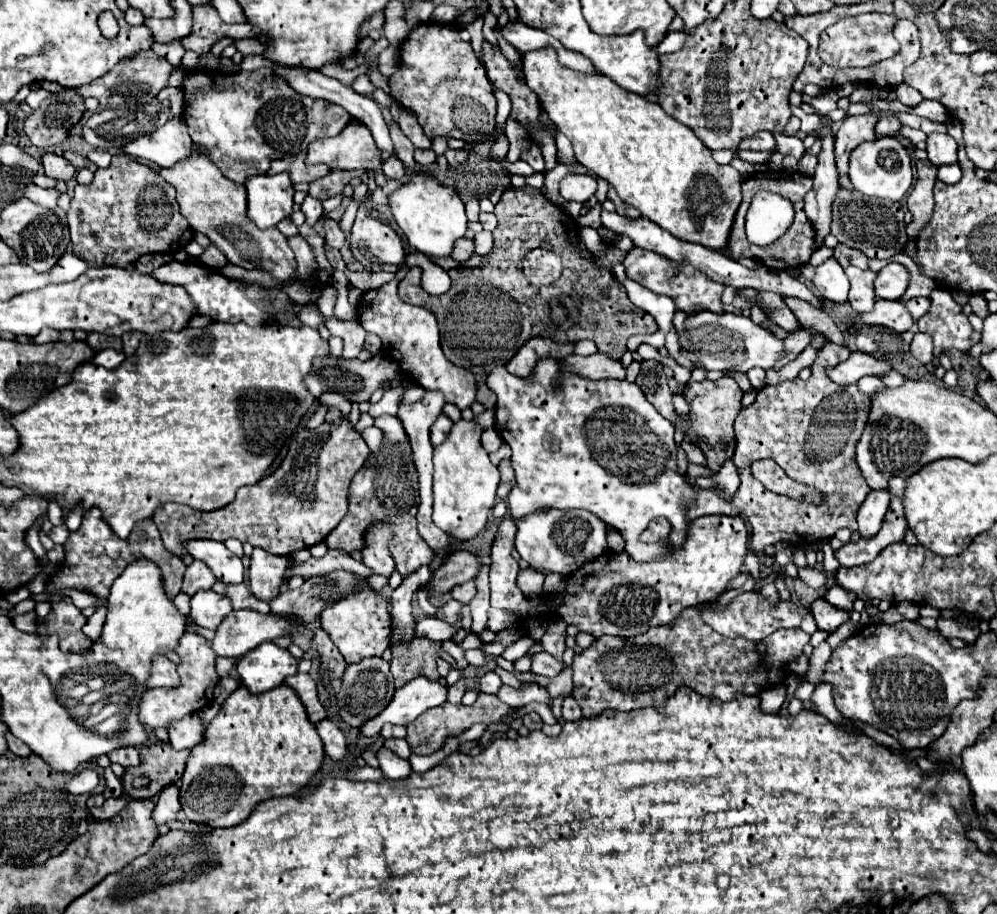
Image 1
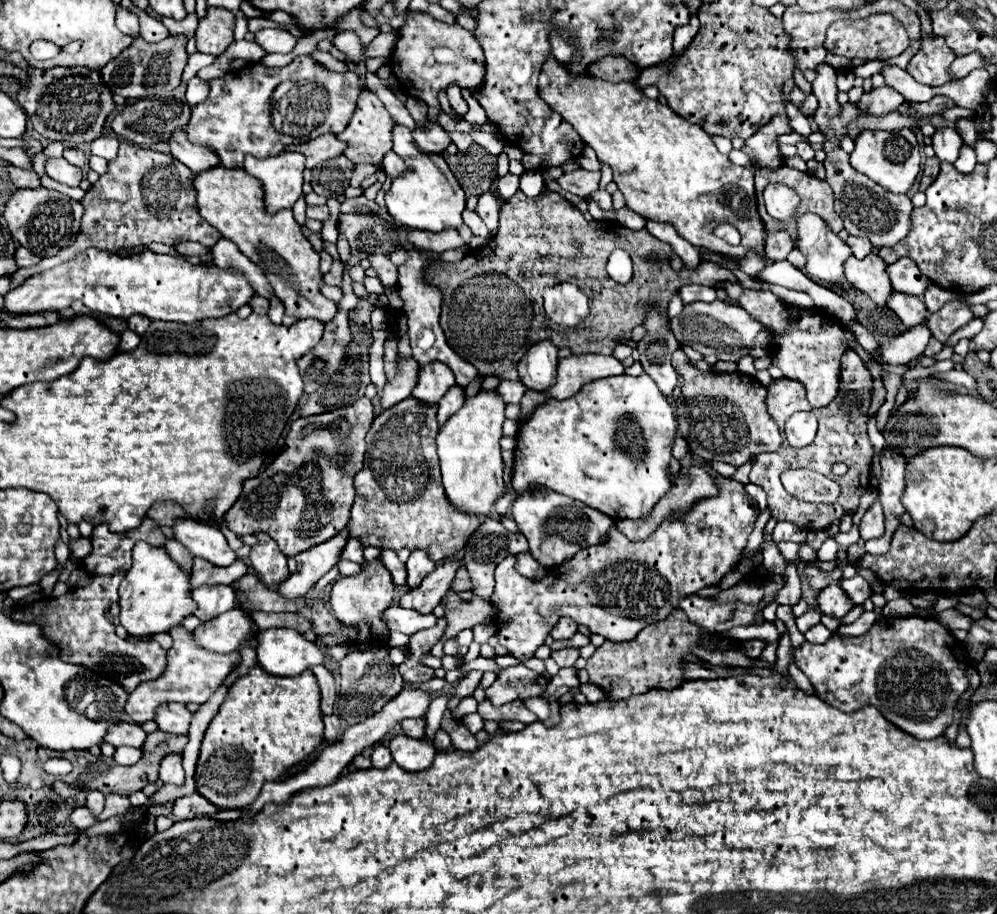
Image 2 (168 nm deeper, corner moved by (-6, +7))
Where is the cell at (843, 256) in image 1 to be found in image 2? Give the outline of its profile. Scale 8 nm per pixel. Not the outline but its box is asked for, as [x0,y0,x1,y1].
[847,236,873,258]

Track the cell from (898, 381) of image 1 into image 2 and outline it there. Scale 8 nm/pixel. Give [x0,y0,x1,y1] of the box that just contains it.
[935,369,977,391]

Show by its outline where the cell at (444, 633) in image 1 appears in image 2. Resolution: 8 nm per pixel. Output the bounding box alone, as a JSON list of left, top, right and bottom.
[383,606,437,634]

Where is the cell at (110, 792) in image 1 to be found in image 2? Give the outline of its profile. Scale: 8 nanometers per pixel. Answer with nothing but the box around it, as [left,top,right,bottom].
[97,794,131,821]

